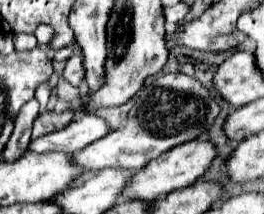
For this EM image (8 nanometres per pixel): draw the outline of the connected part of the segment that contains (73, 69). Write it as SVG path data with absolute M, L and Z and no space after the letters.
M77 53L71 59L67 59L65 71L63 71L63 79L69 81L71 85L79 87L81 81L83 81L83 77L85 77L85 71L83 71L83 65L81 65L81 55Z

